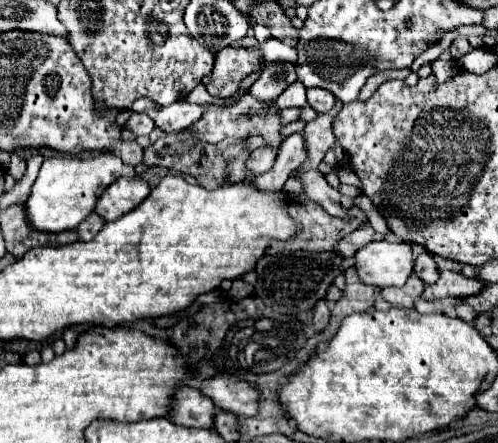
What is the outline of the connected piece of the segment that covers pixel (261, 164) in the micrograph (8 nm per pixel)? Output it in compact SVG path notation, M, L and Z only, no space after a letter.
M260 147L250 153L250 157L246 159L246 167L250 175L260 175L270 171L274 161L276 161L276 151L270 151L270 147Z

